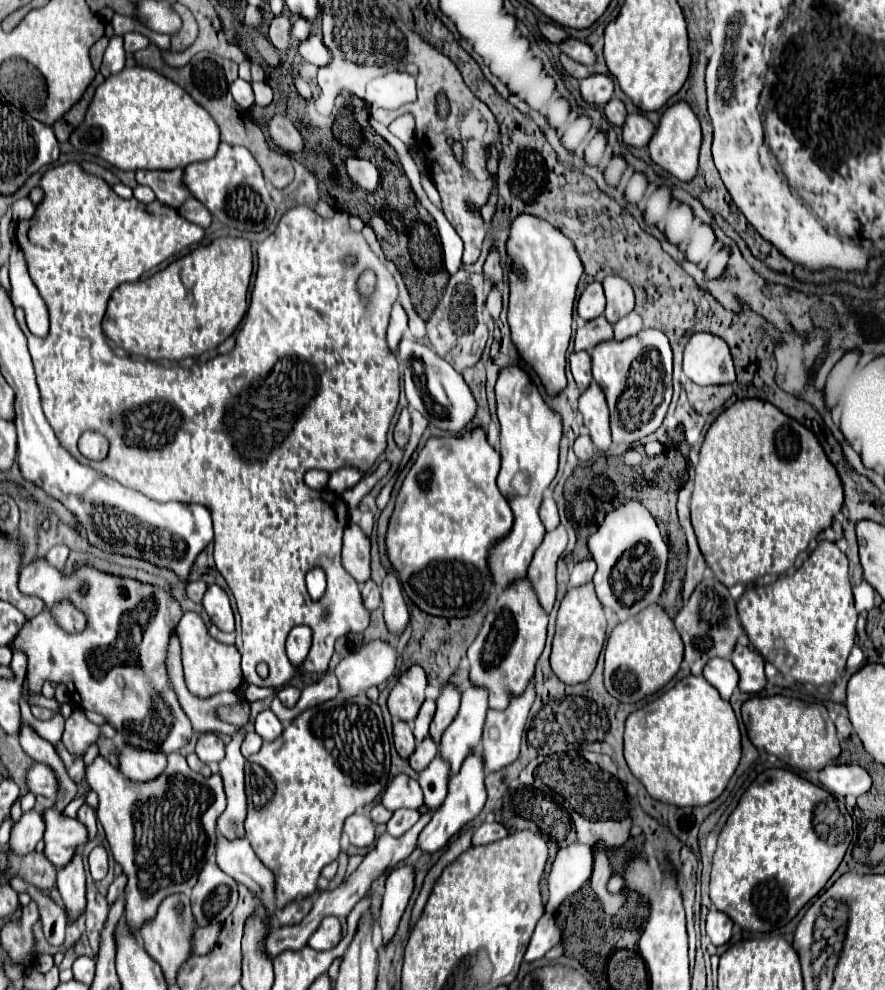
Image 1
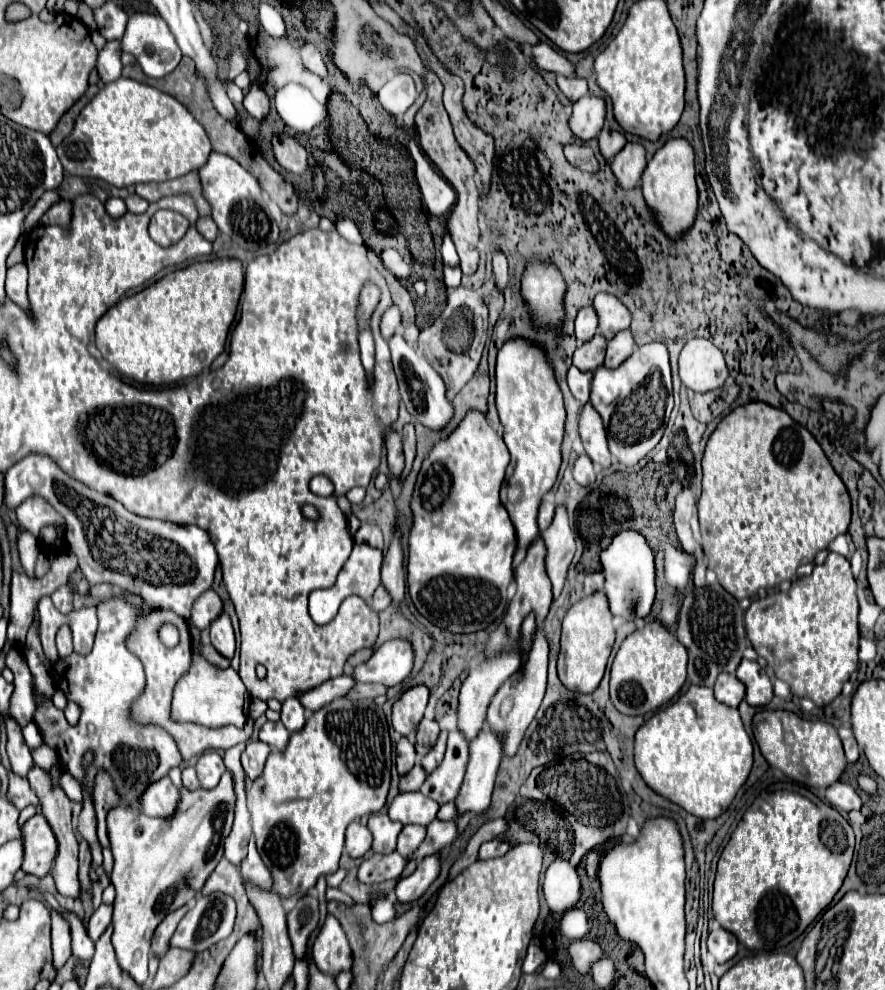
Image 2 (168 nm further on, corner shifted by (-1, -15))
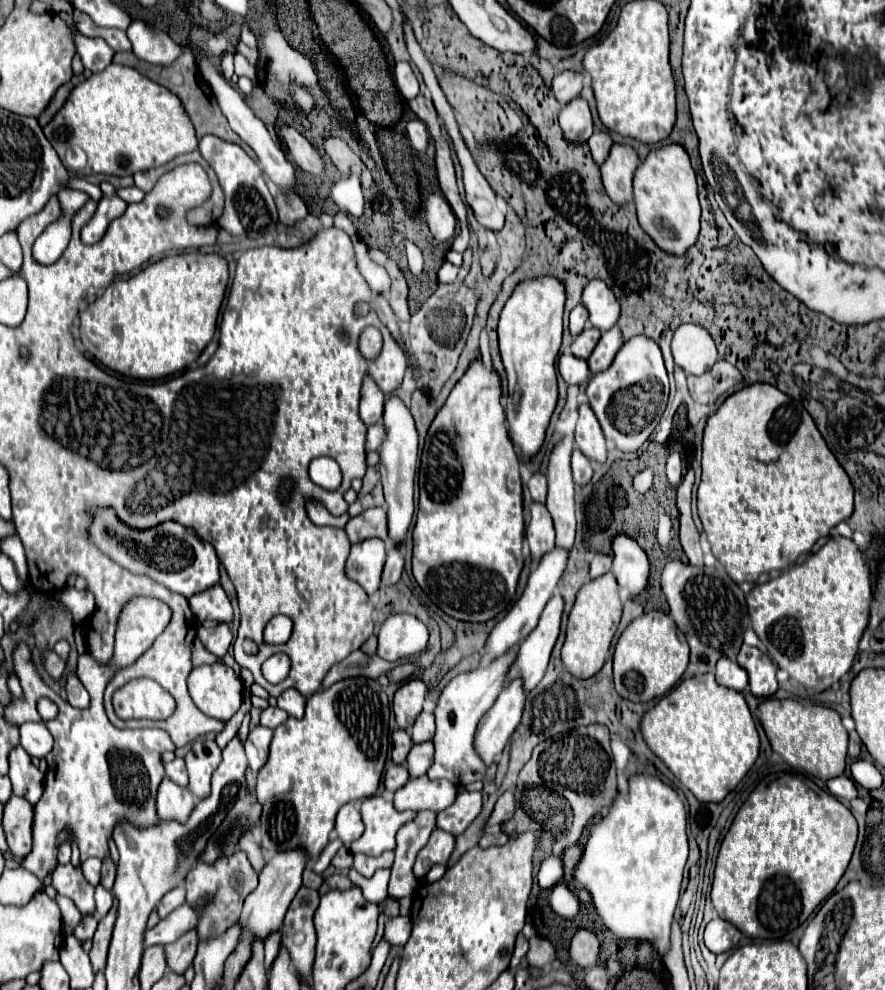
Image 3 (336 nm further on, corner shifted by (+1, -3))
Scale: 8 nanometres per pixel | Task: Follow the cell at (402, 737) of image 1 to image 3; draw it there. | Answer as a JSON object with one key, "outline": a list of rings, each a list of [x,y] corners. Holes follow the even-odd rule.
{"outline":[[[397,730],[393,732],[393,752],[391,752],[391,758],[395,764],[403,764],[409,750],[411,750],[413,742],[411,742],[411,736],[405,732],[405,730]]]}

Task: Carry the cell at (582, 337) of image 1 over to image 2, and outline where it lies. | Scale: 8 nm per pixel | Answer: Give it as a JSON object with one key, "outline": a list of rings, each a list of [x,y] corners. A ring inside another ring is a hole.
{"outline":[[[595,334],[589,342],[581,344],[575,354],[573,354],[573,364],[579,370],[595,370],[603,364],[605,360],[605,350],[607,350],[607,340],[601,334]]]}

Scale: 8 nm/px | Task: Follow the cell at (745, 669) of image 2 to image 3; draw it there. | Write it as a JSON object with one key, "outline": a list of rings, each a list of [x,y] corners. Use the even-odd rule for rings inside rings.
{"outline":[[[743,644],[737,654],[737,662],[747,670],[749,686],[755,696],[767,698],[777,692],[777,678],[775,678],[777,666],[759,648],[751,648]]]}

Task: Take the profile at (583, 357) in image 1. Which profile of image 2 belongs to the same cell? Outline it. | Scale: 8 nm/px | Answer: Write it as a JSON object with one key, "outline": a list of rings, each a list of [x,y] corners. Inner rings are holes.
{"outline":[[[571,366],[567,372],[567,382],[571,388],[571,394],[579,400],[579,402],[587,402],[589,400],[589,388],[591,388],[591,378],[593,372],[581,372],[579,368]]]}

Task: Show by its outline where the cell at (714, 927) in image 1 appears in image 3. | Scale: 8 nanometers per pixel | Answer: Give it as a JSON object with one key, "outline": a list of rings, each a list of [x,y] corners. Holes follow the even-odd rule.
{"outline":[[[713,918],[705,928],[705,946],[713,954],[721,954],[735,948],[739,938],[741,938],[741,932],[733,924],[721,918]]]}

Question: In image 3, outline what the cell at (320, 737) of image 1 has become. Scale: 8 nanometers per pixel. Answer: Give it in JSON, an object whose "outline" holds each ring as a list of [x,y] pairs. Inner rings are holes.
{"outline":[[[357,676],[357,678],[345,678],[341,682],[335,682],[331,688],[327,690],[319,690],[315,694],[311,694],[307,698],[307,706],[305,706],[305,716],[301,720],[297,718],[287,718],[285,724],[281,724],[279,728],[275,728],[275,736],[273,736],[273,742],[271,742],[271,752],[269,752],[269,760],[267,764],[261,768],[259,776],[257,776],[257,798],[261,798],[261,804],[263,804],[263,814],[261,814],[261,824],[259,824],[259,834],[261,834],[261,846],[269,852],[281,852],[281,850],[289,850],[289,848],[297,848],[297,846],[303,846],[311,858],[317,858],[321,854],[321,850],[327,846],[329,842],[329,834],[331,830],[335,828],[335,816],[337,816],[337,810],[347,804],[347,802],[353,802],[353,800],[363,800],[363,798],[369,798],[375,794],[377,786],[379,786],[379,780],[381,780],[381,774],[383,774],[383,766],[385,766],[385,758],[387,758],[387,744],[389,744],[389,714],[391,714],[391,708],[389,708],[389,700],[387,700],[387,694],[385,690],[381,688],[381,684],[377,680],[371,680],[371,678],[363,678],[363,676]]]}

